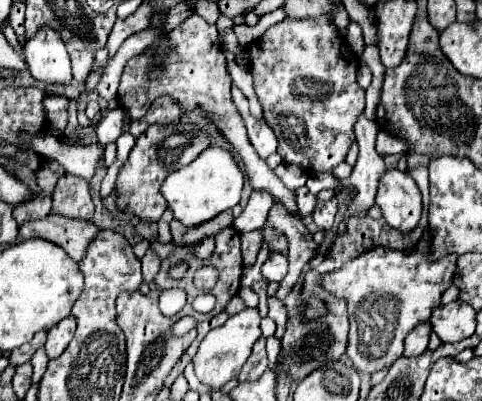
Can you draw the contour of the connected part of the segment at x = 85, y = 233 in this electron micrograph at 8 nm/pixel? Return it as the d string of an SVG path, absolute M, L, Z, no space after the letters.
M51 213L45 219L39 221L29 221L19 227L19 237L21 239L47 239L67 251L67 255L73 261L81 261L85 257L85 251L89 243L95 239L95 235L101 231L93 221L83 221L83 219L69 219L63 215Z

